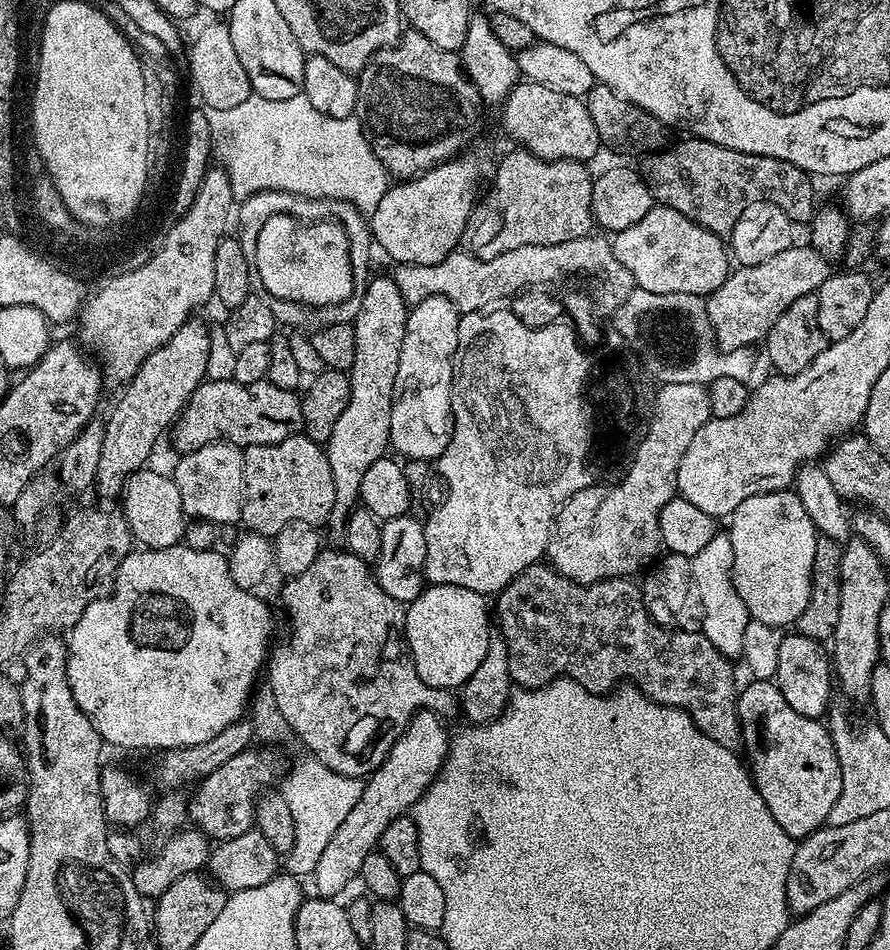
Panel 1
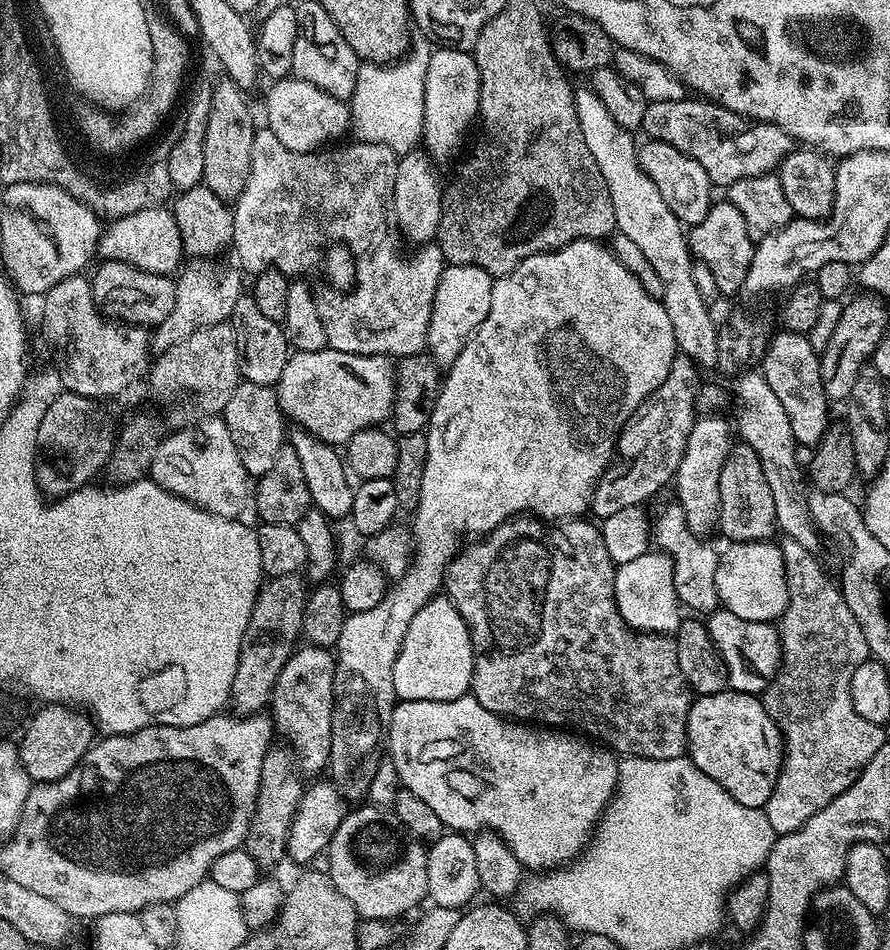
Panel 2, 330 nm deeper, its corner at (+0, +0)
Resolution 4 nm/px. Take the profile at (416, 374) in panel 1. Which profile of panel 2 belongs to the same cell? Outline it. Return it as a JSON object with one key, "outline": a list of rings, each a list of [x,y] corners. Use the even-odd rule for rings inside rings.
{"outline":[[[448,264],[442,278],[438,282],[438,290],[434,290],[434,310],[430,310],[430,326],[428,327],[427,355],[431,356],[437,364],[447,366],[462,354],[468,339],[482,326],[486,314],[490,314],[490,294],[492,293],[492,277],[489,272],[478,266],[458,266]]]}

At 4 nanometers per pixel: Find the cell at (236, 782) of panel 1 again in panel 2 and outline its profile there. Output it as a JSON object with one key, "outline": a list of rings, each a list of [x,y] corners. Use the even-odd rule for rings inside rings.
{"outline":[[[304,642],[293,651],[282,666],[278,682],[272,691],[270,719],[275,731],[285,736],[290,745],[295,763],[301,773],[320,772],[329,767],[332,749],[332,707],[334,700],[334,674],[336,657],[329,649],[319,648]]]}

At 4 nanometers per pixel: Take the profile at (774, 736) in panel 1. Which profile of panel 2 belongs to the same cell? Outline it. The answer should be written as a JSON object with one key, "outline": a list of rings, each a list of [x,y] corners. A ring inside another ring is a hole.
{"outline":[[[725,690],[693,699],[688,715],[686,755],[706,778],[718,782],[734,802],[763,808],[784,764],[784,738],[759,695]]]}

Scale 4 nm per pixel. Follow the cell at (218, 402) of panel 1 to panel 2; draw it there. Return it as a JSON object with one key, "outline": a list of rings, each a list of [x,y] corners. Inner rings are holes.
{"outline":[[[327,347],[322,350],[293,351],[288,357],[282,378],[274,387],[276,397],[280,399],[280,409],[295,427],[306,429],[327,444],[344,446],[348,440],[354,438],[354,434],[383,425],[393,415],[397,383],[398,376],[389,357],[350,354]]]}

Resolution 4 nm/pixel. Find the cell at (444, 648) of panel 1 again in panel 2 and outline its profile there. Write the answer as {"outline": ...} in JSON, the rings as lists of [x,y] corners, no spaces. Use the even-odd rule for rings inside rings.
{"outline":[[[437,595],[410,621],[410,630],[406,630],[406,638],[398,650],[398,658],[394,662],[394,690],[397,701],[402,700],[457,700],[459,696],[469,695],[474,674],[474,658],[478,655],[472,647],[472,635],[468,623],[458,614],[454,602],[447,595]]]}

